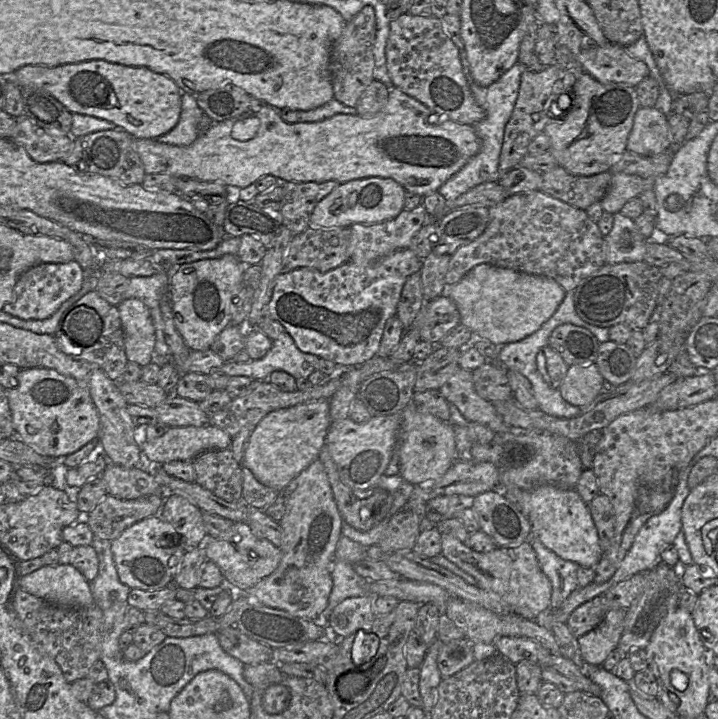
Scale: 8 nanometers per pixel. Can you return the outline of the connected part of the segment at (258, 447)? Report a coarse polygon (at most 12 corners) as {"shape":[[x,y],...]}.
{"shape":[[320,398],[268,413],[231,439],[233,458],[279,491],[318,458]]}

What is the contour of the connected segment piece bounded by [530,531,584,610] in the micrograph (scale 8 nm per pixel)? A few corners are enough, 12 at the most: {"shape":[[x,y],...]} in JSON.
{"shape":[[531,531],[542,572],[552,586],[552,610],[579,587],[579,565],[547,549]]}

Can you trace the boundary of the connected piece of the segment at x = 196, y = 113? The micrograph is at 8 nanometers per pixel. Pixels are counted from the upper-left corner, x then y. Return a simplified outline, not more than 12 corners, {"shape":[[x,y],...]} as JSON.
{"shape":[[182,93],[179,122],[157,141],[192,144],[207,116],[195,96]]}

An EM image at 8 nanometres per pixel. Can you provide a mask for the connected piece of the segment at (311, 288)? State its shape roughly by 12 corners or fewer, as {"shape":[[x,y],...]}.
{"shape":[[401,249],[283,271],[267,315],[302,352],[357,367],[421,259]]}

